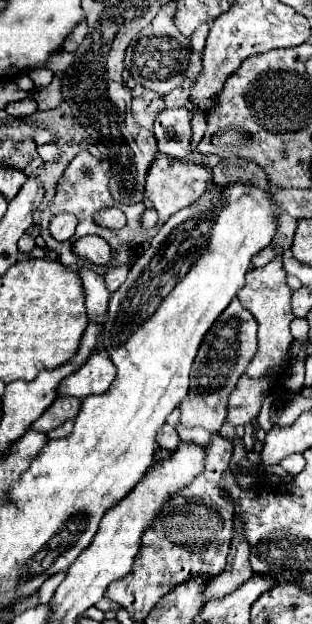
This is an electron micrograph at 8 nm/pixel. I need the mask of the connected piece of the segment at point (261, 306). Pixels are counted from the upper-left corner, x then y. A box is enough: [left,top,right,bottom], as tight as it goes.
[237,257,295,379]

